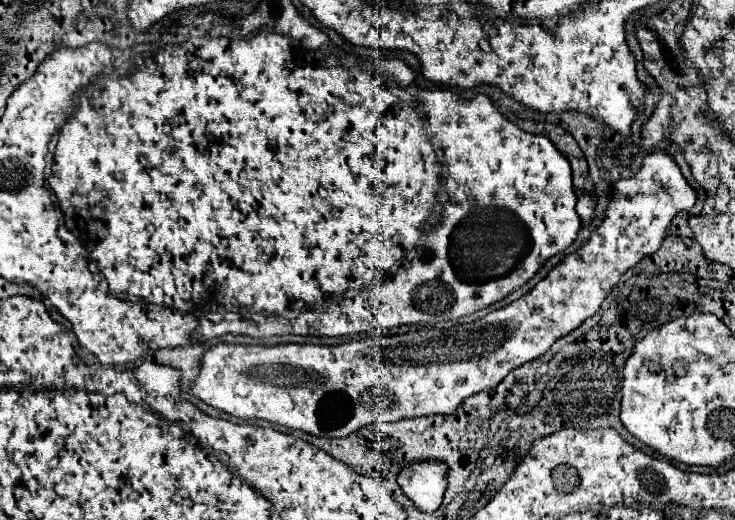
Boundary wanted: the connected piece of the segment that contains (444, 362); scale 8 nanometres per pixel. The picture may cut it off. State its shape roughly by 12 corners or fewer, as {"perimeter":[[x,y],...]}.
{"perimeter":[[666,152],[450,330],[218,344],[192,394],[324,438],[452,414],[594,316],[696,190]]}

